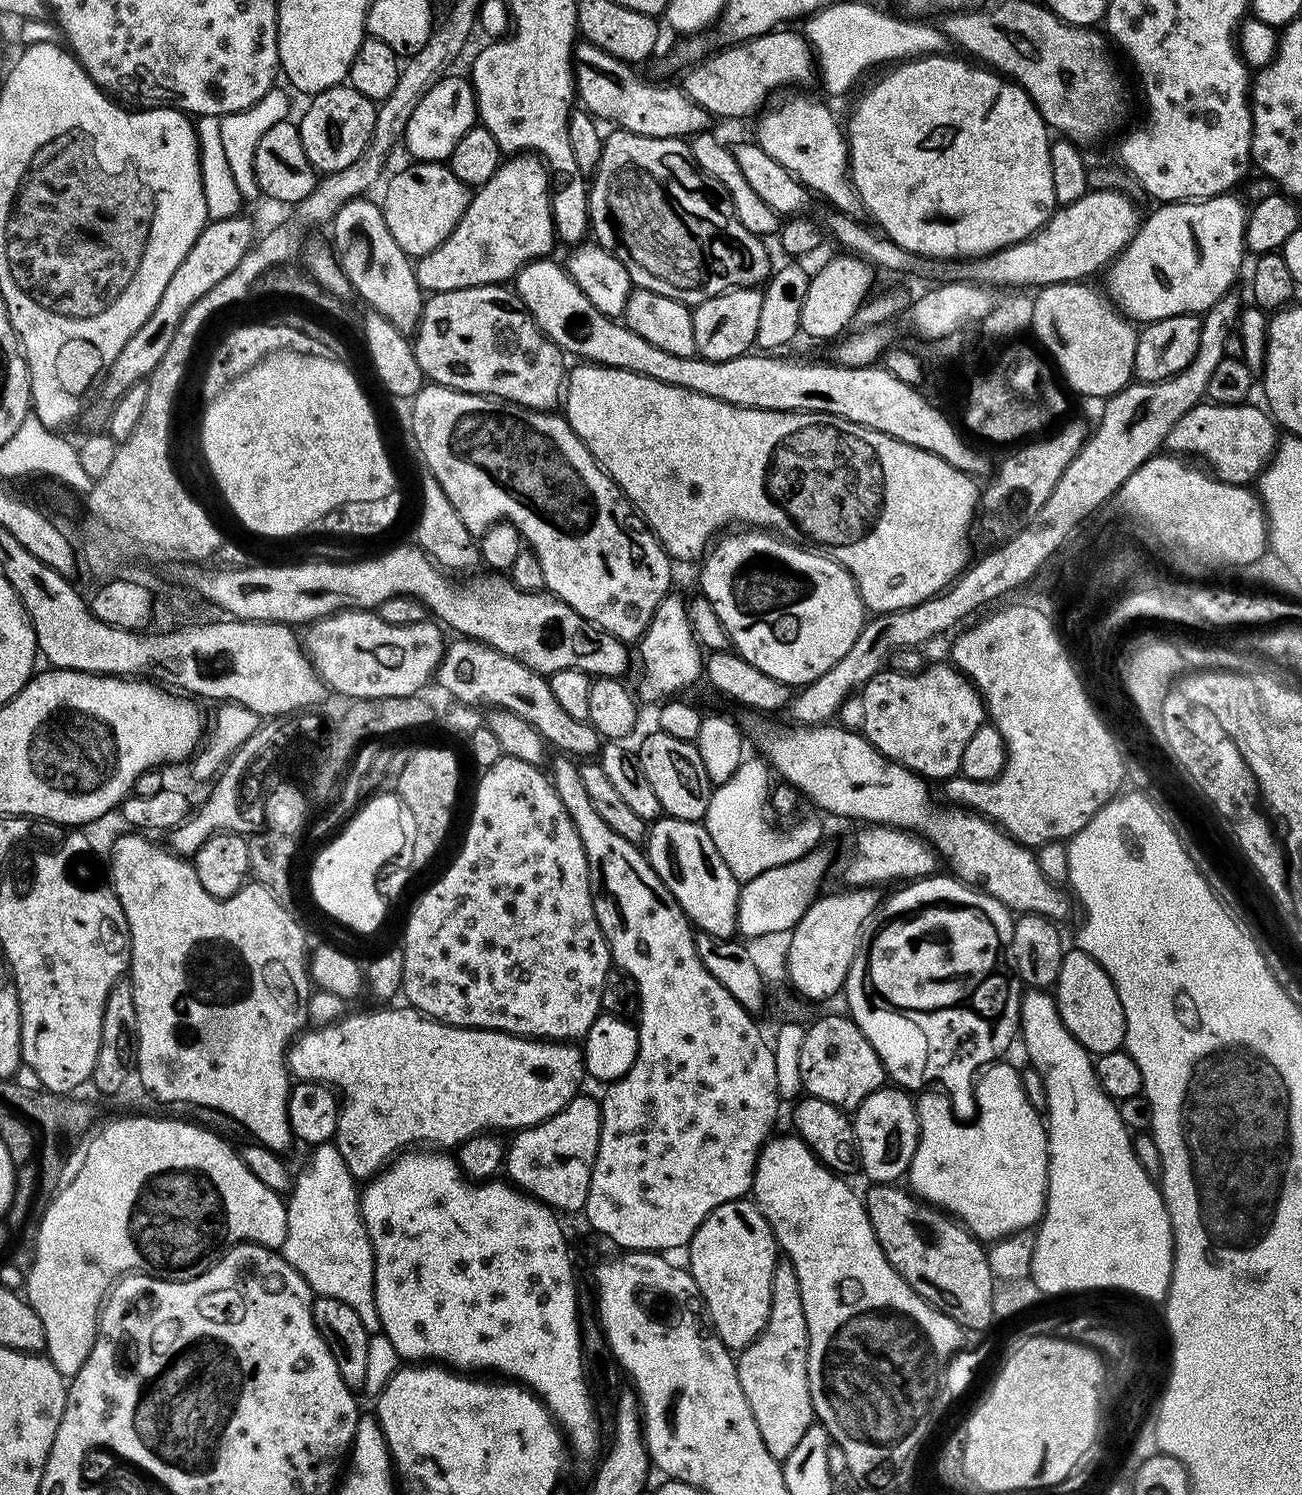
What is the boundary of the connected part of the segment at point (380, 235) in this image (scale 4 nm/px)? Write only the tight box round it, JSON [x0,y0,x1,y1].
[330,198,426,333]

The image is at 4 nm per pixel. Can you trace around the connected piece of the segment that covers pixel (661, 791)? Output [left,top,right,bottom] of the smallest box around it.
[638,730,714,821]

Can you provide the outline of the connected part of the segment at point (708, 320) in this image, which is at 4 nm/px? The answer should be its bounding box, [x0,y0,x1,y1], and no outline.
[691,286,762,362]

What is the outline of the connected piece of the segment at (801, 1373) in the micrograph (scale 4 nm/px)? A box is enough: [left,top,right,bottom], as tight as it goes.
[736,1258,814,1462]

